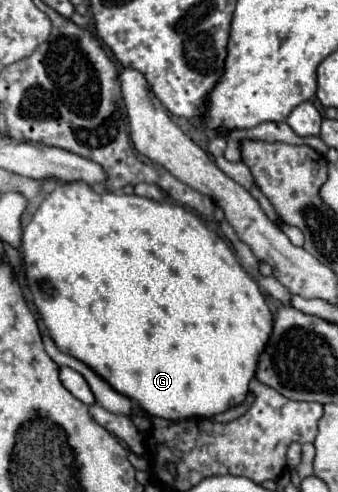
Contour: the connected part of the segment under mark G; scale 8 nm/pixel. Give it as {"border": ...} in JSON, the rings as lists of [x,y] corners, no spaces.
{"border":[[[84,181],[60,183],[60,185],[56,185],[50,193],[44,195],[44,199],[42,199],[40,207],[36,209],[32,221],[26,225],[24,235],[22,235],[22,253],[24,253],[24,265],[26,265],[26,281],[28,281],[28,289],[30,289],[32,297],[36,299],[36,309],[38,309],[38,313],[42,315],[42,321],[44,321],[44,325],[46,325],[46,329],[48,329],[52,341],[56,343],[56,347],[58,347],[60,351],[64,351],[64,353],[68,353],[68,355],[72,355],[72,357],[84,361],[84,363],[86,363],[90,369],[94,369],[94,371],[96,371],[104,381],[108,381],[108,383],[110,383],[118,393],[122,393],[122,395],[134,399],[134,401],[136,401],[136,403],[138,403],[146,413],[150,413],[150,415],[154,415],[154,417],[162,417],[162,419],[174,419],[174,421],[176,421],[176,419],[190,419],[190,417],[214,417],[214,415],[218,415],[218,413],[222,413],[222,411],[226,411],[226,409],[230,409],[230,407],[240,405],[240,403],[244,401],[244,397],[248,395],[248,383],[250,383],[250,379],[256,375],[258,357],[260,357],[260,351],[264,351],[264,343],[268,341],[268,335],[272,333],[272,319],[274,319],[274,315],[272,315],[272,311],[270,311],[268,305],[266,305],[264,295],[258,291],[258,285],[256,285],[256,283],[248,277],[248,273],[240,267],[240,263],[236,261],[234,251],[226,245],[226,241],[220,239],[214,231],[210,233],[208,227],[206,227],[206,225],[204,225],[204,223],[202,223],[194,213],[186,211],[182,205],[170,205],[170,203],[154,201],[154,199],[140,197],[140,195],[135,194],[115,193],[112,191],[94,191],[94,189],[92,189],[88,183],[84,183]]]}

